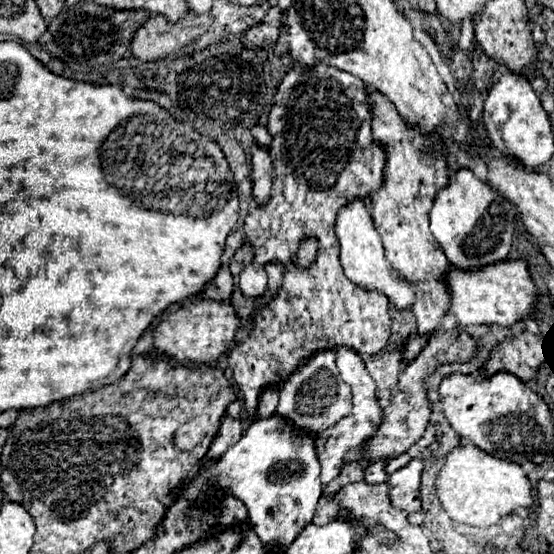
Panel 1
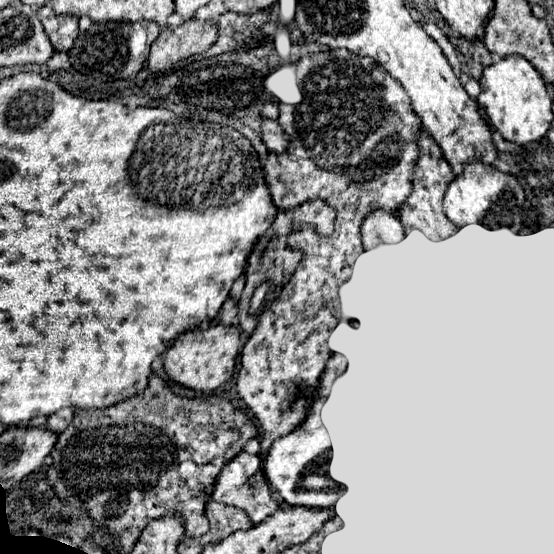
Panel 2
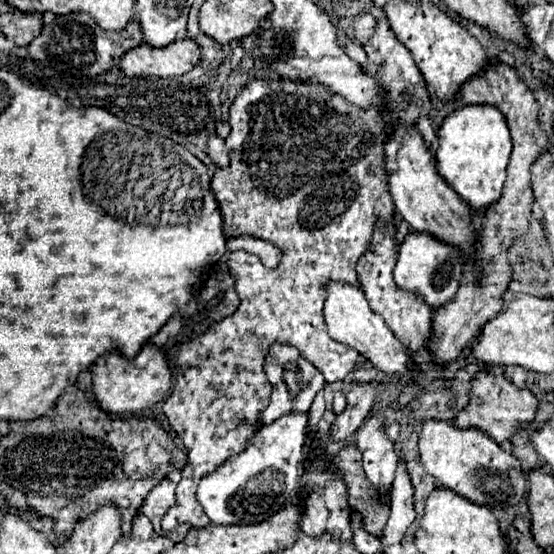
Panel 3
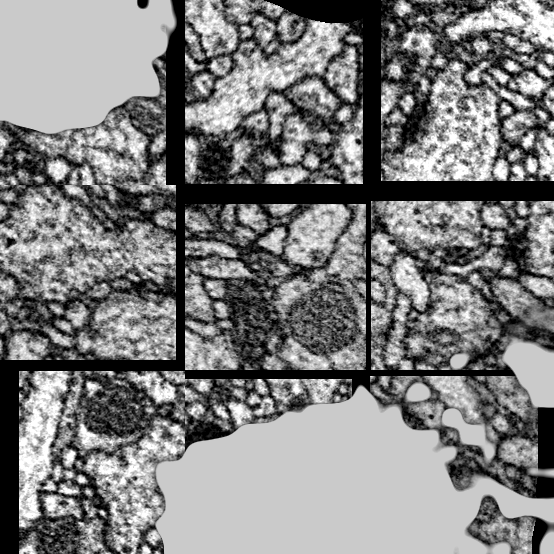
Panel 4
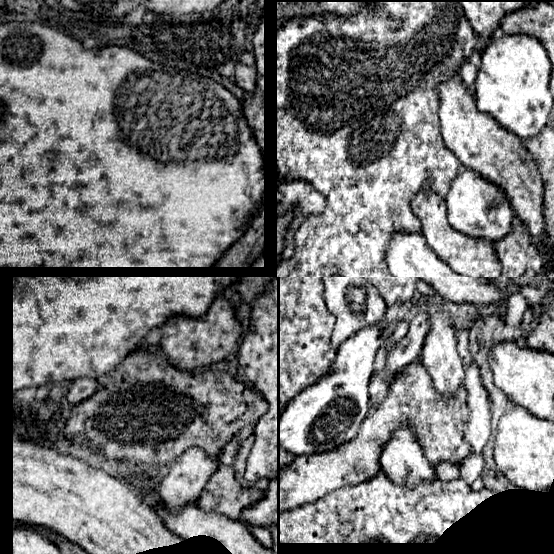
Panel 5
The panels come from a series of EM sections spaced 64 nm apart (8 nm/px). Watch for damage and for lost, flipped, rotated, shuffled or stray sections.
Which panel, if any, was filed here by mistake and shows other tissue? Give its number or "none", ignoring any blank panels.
4

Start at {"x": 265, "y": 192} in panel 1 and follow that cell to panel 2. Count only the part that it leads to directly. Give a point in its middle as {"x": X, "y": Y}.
{"x": 273, "y": 134}

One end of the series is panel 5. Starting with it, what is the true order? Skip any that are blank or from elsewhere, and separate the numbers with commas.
5, 3, 2, 1

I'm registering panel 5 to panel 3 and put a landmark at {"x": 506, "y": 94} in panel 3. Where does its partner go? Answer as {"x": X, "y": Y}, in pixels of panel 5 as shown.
{"x": 541, "y": 18}

